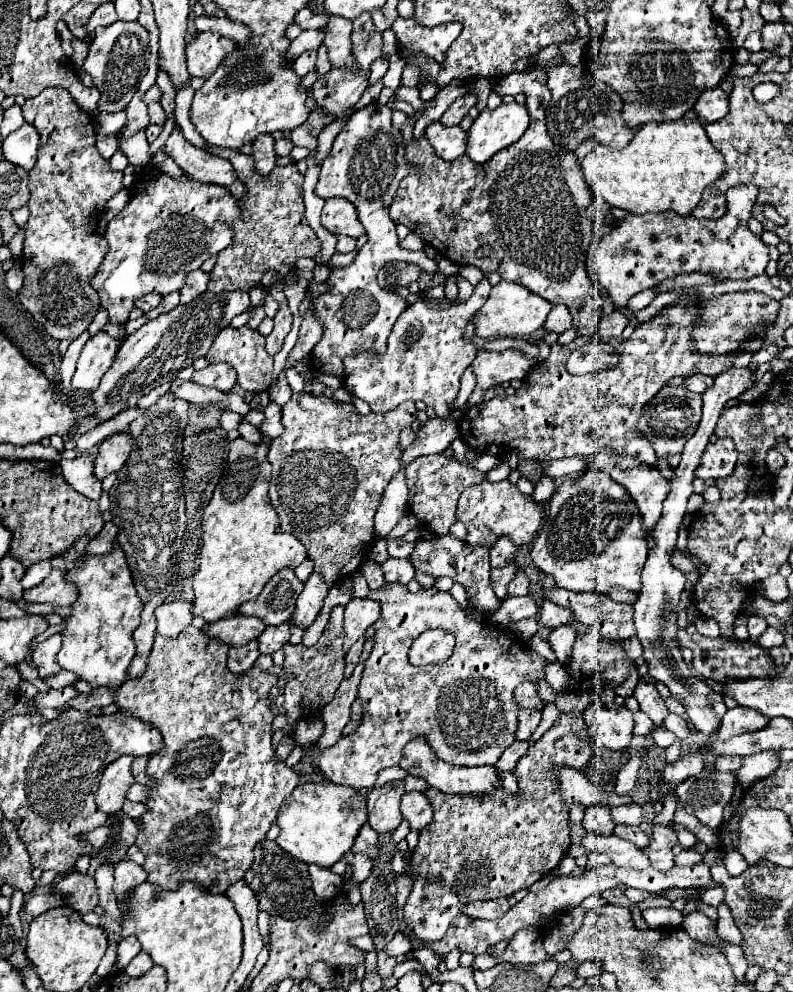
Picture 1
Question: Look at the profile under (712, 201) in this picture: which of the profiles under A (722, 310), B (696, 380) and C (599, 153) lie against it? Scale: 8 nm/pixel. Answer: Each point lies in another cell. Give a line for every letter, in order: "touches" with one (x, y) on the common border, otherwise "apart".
A: apart
B: apart
C: touches (698, 202)

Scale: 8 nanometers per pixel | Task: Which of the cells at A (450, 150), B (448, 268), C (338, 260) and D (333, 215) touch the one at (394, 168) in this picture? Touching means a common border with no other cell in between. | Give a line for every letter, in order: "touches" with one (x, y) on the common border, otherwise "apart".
A: apart
B: touches (437, 265)
C: touches (348, 264)
D: touches (353, 206)

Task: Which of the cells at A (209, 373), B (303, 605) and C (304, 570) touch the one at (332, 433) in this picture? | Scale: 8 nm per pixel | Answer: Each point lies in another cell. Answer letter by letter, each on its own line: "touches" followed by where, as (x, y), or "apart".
A: apart
B: touches (322, 579)
C: touches (313, 562)

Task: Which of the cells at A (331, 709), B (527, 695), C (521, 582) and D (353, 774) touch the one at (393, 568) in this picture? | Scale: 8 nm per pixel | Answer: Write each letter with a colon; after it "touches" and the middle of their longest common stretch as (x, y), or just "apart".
A: apart
B: apart
C: apart
D: touches (398, 583)

